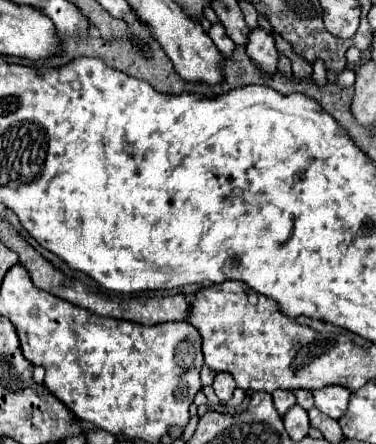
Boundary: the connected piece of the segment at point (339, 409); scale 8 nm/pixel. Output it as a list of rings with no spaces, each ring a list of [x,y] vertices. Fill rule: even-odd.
[[[322,387],[322,389],[316,389],[314,391],[314,401],[316,401],[316,407],[332,417],[332,419],[340,419],[340,415],[344,415],[346,407],[348,407],[348,401],[350,401],[350,391],[344,389],[344,387]]]

